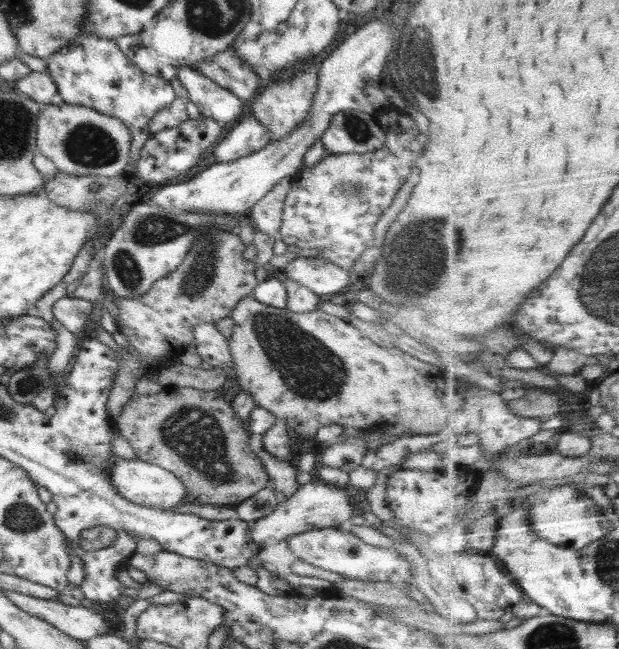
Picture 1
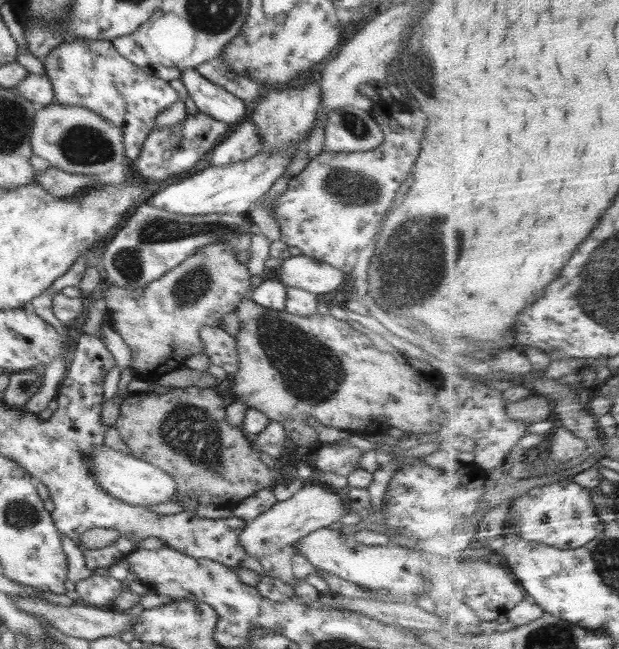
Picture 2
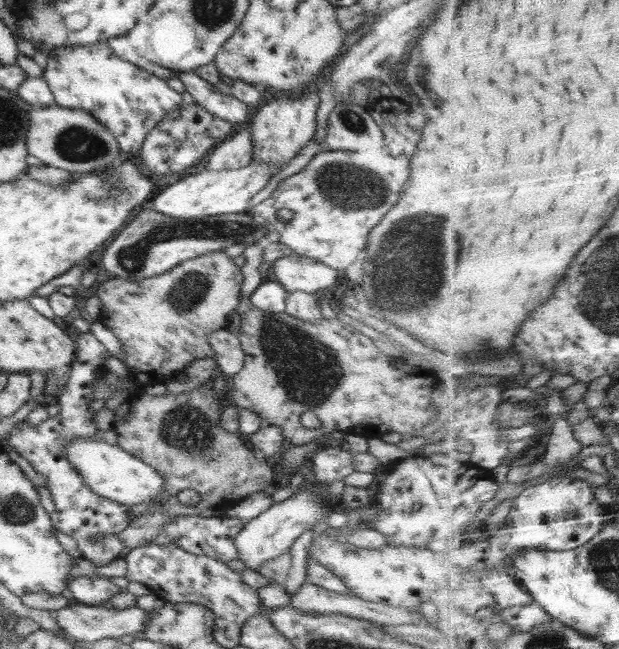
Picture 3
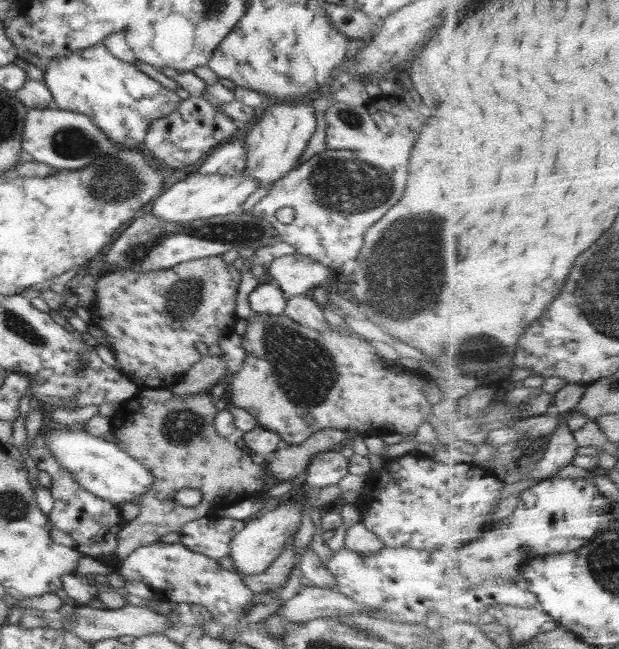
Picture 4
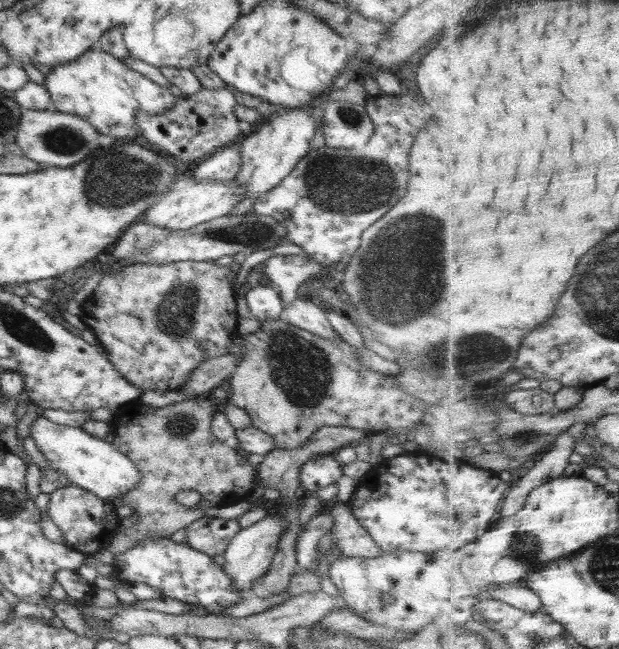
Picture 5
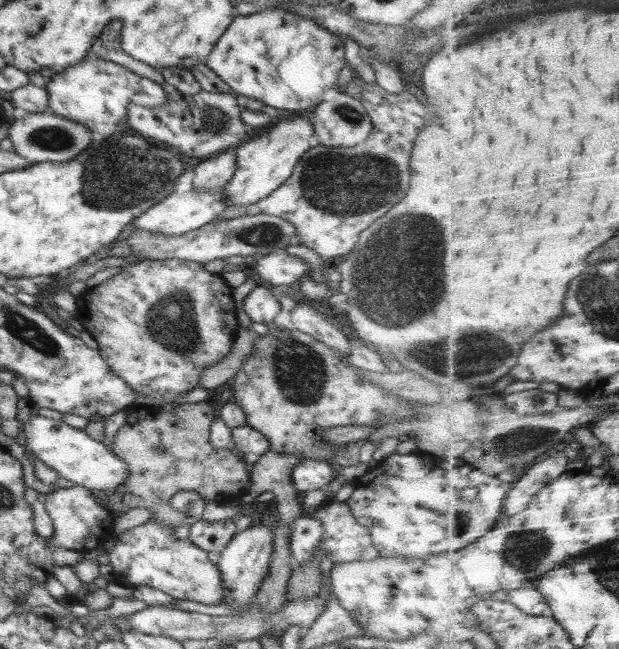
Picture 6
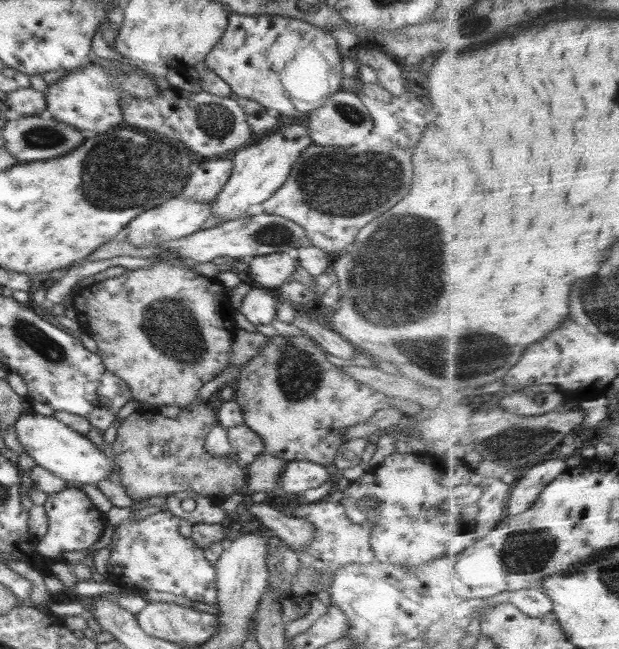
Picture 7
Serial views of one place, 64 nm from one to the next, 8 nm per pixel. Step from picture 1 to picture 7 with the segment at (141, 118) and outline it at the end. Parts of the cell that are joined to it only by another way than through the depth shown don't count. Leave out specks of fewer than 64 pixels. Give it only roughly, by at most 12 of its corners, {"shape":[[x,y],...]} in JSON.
{"shape":[[87,61],[45,93],[77,130],[126,126],[119,100],[162,90],[146,75]]}

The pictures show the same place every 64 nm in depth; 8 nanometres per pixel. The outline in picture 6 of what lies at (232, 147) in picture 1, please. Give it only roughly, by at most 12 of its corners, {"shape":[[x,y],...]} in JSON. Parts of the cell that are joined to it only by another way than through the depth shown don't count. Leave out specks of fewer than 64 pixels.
{"shape":[[233,150],[194,168],[193,188],[223,190],[238,166]]}

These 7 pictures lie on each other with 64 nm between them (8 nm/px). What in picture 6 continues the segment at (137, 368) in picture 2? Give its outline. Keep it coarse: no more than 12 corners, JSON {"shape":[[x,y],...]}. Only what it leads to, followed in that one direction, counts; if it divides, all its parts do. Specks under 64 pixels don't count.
{"shape":[[144,259],[74,316],[138,395],[170,403],[231,351],[233,288]]}

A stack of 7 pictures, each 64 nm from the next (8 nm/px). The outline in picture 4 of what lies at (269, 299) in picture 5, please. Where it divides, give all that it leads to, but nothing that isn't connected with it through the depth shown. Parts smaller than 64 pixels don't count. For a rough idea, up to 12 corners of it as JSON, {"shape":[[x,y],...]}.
{"shape":[[265,279],[248,295],[257,314],[278,316],[287,297]]}

